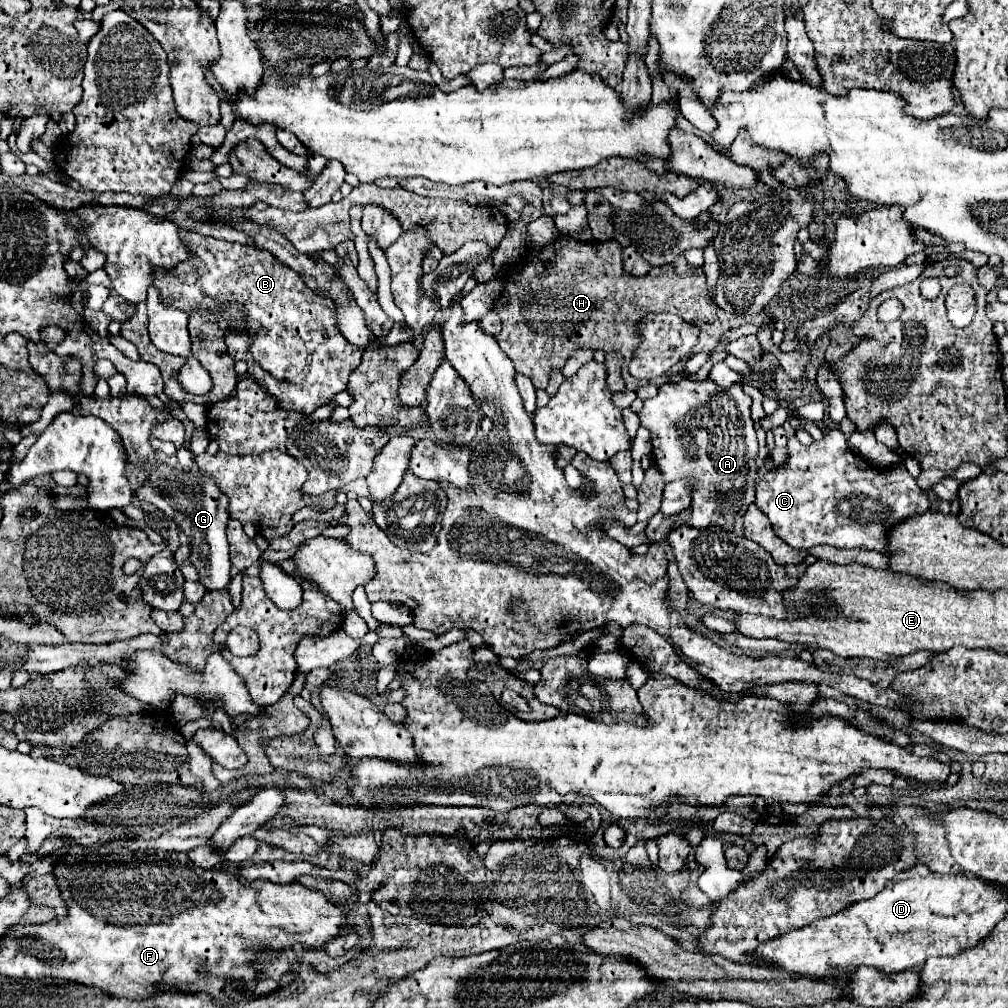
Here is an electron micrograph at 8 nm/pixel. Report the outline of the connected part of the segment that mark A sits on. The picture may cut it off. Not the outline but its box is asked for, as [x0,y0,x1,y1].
[639,378,759,536]

